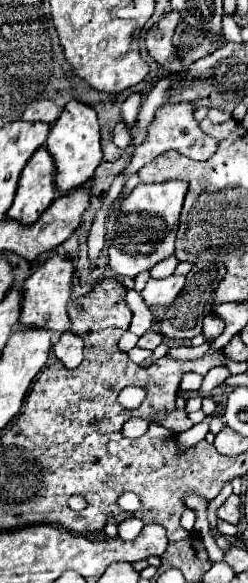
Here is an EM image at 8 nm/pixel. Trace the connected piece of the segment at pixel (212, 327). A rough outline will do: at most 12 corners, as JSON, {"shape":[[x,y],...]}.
{"shape":[[215,313],[203,319],[203,335],[215,339],[225,328]]}

